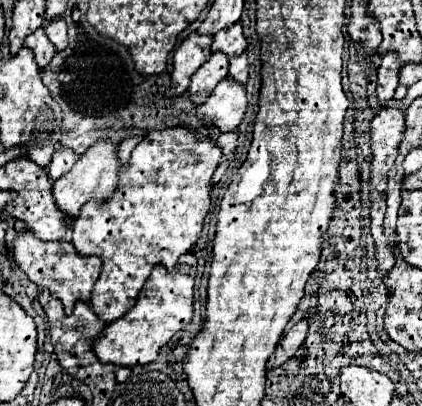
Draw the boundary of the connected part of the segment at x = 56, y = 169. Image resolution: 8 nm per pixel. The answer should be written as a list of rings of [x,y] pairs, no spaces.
[[[59,150],[57,156],[53,156],[51,164],[49,164],[49,178],[55,182],[59,180],[63,174],[67,174],[73,164],[77,162],[77,154],[75,152],[69,152],[69,150]]]

